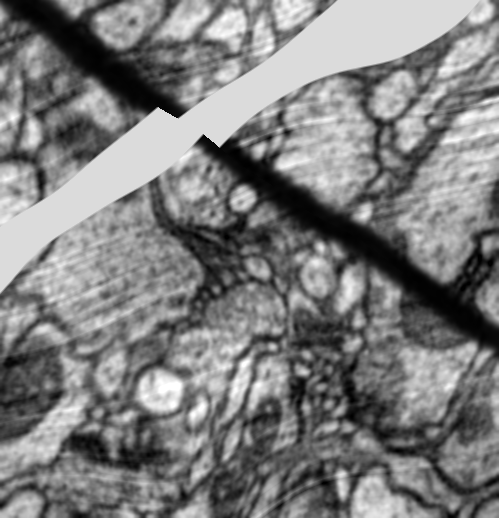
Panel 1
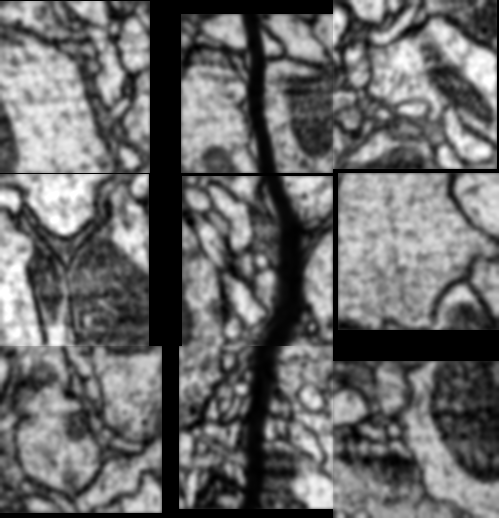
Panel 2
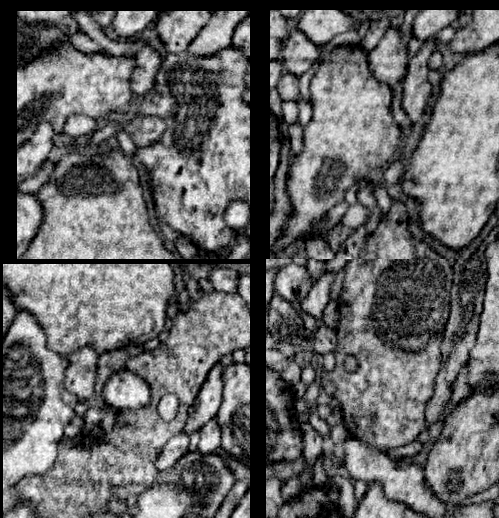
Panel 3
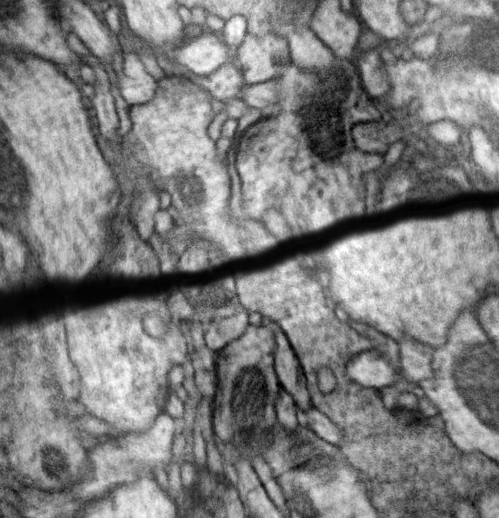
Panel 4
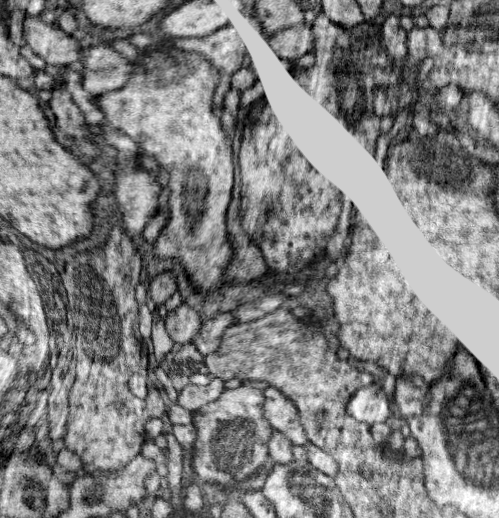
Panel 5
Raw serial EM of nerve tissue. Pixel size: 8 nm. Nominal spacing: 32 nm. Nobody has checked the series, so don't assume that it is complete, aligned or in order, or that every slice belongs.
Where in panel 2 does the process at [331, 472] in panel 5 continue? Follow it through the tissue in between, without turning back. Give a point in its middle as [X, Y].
[299, 437]

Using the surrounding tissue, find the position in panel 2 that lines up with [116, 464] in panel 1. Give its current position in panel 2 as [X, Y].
[372, 476]

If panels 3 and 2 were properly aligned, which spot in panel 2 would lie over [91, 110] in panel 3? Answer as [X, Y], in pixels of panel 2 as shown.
[406, 95]

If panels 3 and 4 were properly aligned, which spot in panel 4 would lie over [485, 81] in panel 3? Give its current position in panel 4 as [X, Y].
[34, 86]

